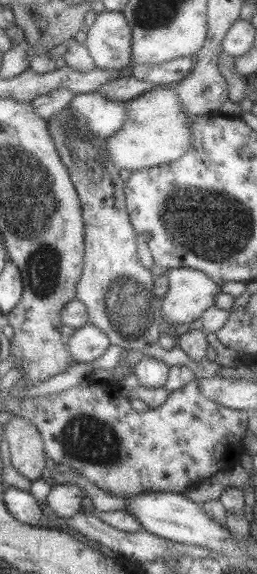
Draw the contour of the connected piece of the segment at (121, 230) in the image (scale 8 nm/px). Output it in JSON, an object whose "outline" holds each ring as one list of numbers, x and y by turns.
{"outline":[[67,109,47,120,51,139,61,161,67,166,69,175,74,183,80,204,82,205,82,216,84,219,84,268,82,276,77,284,76,298,80,299,88,309,88,323,104,331,113,345,120,345,125,350,140,349,145,355,164,361,170,367,174,365,186,365,190,367,197,377,212,378,223,377,223,369,219,364,210,362,199,363,189,357,179,345,173,349,166,350,161,347,160,335,164,327,162,317,162,298,154,294,155,276,150,269,141,265,138,256,138,236,134,232,126,206,125,182,119,176,120,169,113,163,108,154,108,147,105,139,97,139,90,136,89,129,73,116,70,116]]}

